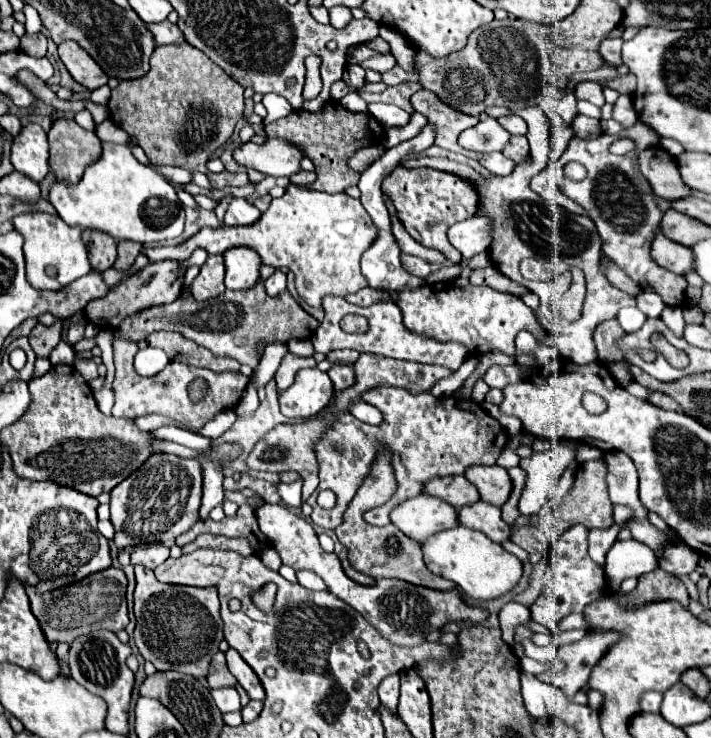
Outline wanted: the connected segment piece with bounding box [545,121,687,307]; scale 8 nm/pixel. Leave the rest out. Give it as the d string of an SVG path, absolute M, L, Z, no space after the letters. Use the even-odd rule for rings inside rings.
M637 121L631 129L625 129L619 135L603 133L597 139L573 137L569 141L565 153L553 165L547 165L545 171L553 185L557 185L569 199L573 199L575 203L579 203L581 207L587 209L587 215L595 221L597 231L601 235L603 253L607 257L611 257L643 291L653 291L663 299L665 305L679 307L685 303L685 289L687 289L685 277L669 273L667 269L659 267L649 255L649 243L659 227L663 213L669 209L669 201L657 197L647 183L645 185L641 183L641 177L637 173L637 163L635 163L635 157L637 157L635 151L621 155L621 157L609 153L609 145L617 137L629 137L641 149L653 147L661 139L651 127L645 127L641 121ZM569 161L577 161L577 163L585 165L587 179L583 179L579 183L569 181L563 175L563 167Z

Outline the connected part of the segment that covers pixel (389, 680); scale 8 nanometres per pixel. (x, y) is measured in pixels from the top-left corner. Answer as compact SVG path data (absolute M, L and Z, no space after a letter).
M389 675L379 685L381 703L397 717L397 695L399 695L399 675Z

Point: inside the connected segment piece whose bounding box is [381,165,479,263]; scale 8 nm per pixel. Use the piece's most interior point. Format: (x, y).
(428, 202)

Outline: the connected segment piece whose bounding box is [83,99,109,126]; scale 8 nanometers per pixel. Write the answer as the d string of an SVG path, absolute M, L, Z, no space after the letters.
M83 99L83 103L85 104L85 108L93 113L96 126L108 119L109 111L107 106L98 105L97 103L93 103L93 101L89 101L89 99Z

